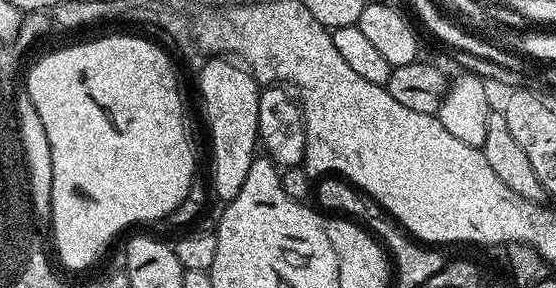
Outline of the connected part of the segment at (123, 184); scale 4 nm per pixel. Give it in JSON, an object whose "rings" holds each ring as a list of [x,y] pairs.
{"rings":[[[102,35],[87,43],[74,43],[59,51],[50,51],[30,67],[24,82],[31,105],[36,109],[38,122],[44,125],[48,145],[51,147],[51,221],[53,223],[52,247],[58,259],[70,271],[82,271],[98,259],[98,254],[113,241],[122,227],[130,227],[137,219],[158,219],[162,211],[174,211],[190,195],[194,183],[194,147],[186,132],[186,115],[182,112],[182,95],[178,92],[178,79],[170,59],[150,39],[138,35]]]}

